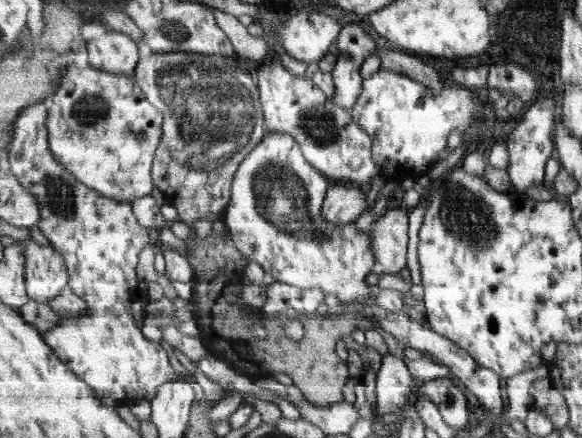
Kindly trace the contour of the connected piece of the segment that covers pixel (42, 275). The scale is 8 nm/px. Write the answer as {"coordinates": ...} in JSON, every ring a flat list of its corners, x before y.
{"coordinates":[[30,238,21,242,26,254,29,297,36,302,50,304,70,284,65,256,54,247,42,246]]}

